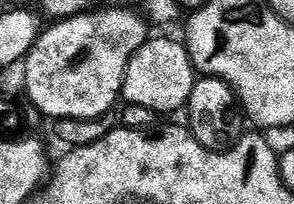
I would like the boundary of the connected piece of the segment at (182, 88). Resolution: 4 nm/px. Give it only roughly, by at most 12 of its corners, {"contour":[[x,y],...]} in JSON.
{"contour":[[169,37],[129,60],[121,97],[165,115],[188,106],[195,70]]}

